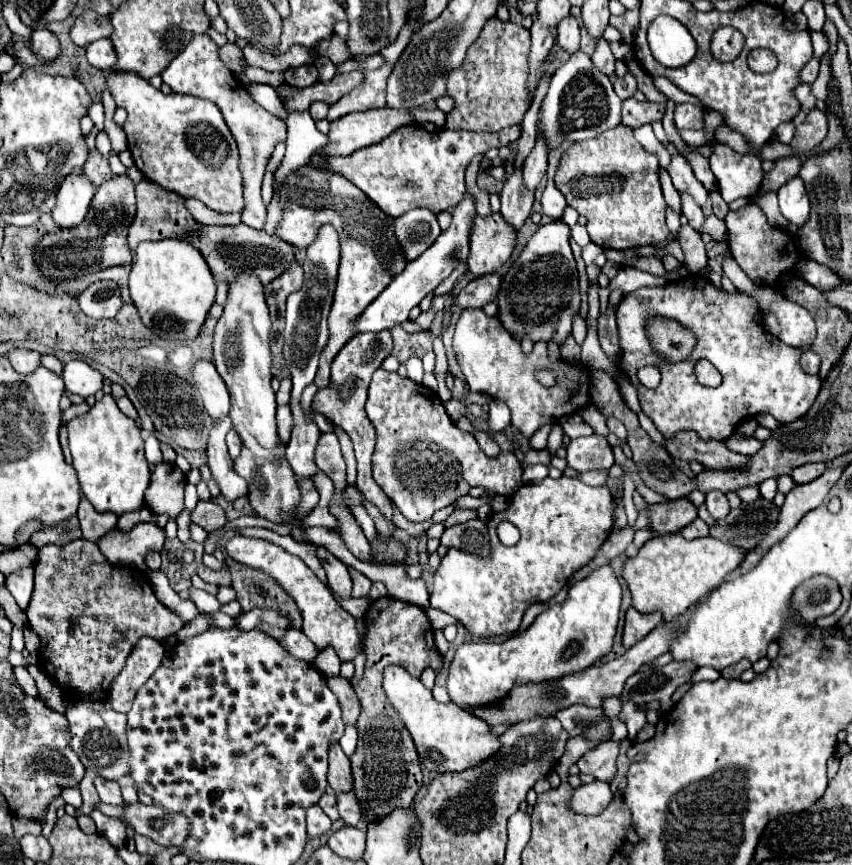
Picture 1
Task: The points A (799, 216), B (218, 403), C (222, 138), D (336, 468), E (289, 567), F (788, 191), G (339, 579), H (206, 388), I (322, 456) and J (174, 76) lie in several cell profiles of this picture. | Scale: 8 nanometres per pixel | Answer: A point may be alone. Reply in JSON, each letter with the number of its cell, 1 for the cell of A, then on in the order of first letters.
{"A":1,"B":2,"C":3,"D":4,"E":5,"F":1,"G":6,"H":2,"I":4,"J":7}

